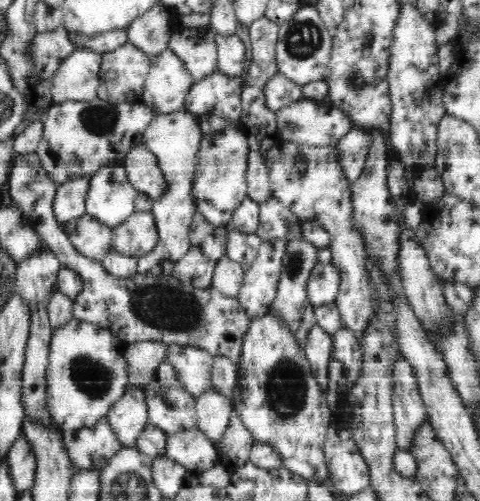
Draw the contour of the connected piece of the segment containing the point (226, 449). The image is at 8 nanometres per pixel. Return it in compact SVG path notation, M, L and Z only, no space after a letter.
M239 413L230 414L229 428L222 434L216 449L218 457L215 464L224 466L229 472L249 461L251 446L255 444L255 437L241 421Z

